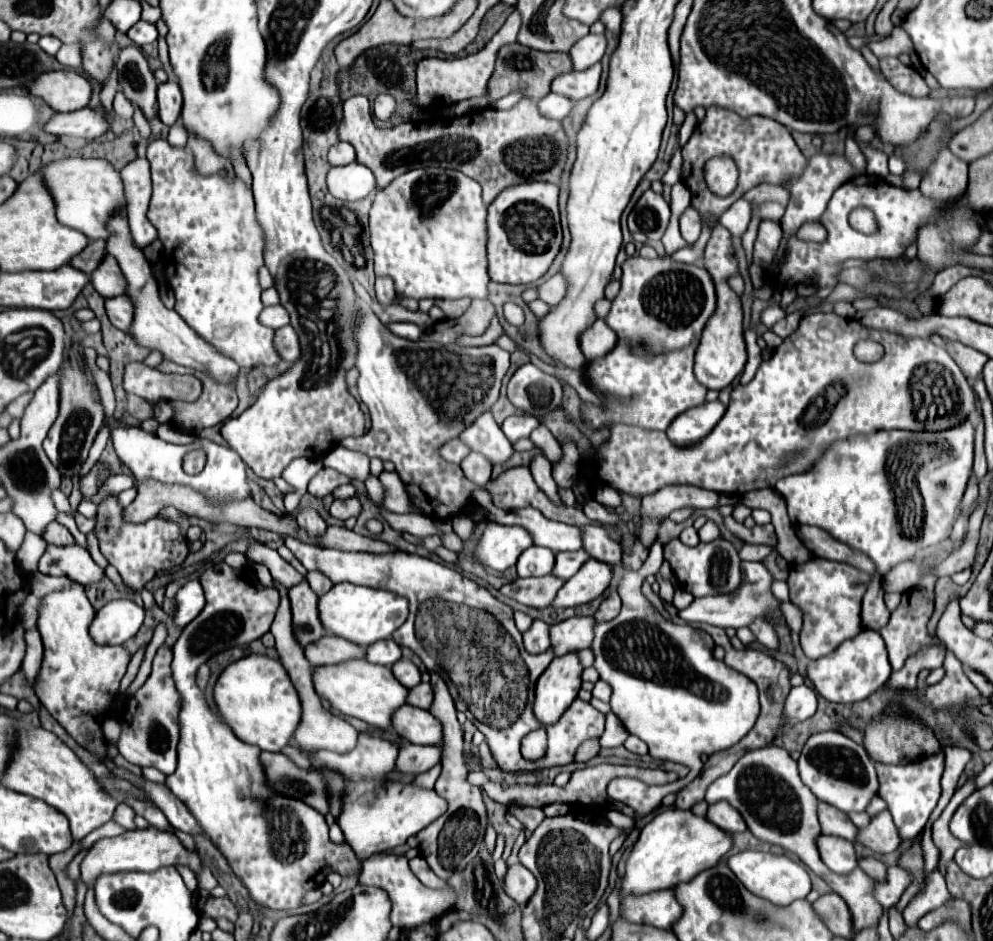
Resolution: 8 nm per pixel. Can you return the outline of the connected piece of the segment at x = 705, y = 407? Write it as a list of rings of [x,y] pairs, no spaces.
[[[712,401],[712,403],[702,403],[698,407],[686,409],[684,413],[680,413],[668,427],[668,437],[676,443],[676,445],[690,445],[700,441],[702,437],[706,437],[716,423],[722,419],[726,407],[720,401]]]

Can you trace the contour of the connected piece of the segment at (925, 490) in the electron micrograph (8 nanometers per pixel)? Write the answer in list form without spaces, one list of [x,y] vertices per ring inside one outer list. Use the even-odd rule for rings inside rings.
[[[970,419],[946,431],[878,431],[872,435],[854,435],[844,441],[834,441],[812,469],[782,477],[774,489],[788,505],[790,521],[814,525],[828,531],[832,537],[866,553],[884,575],[894,565],[906,559],[920,557],[926,549],[942,541],[956,507],[964,495],[974,459],[974,427]]]

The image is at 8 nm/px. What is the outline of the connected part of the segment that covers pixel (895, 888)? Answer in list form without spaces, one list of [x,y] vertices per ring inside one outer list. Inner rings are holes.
[[[892,865],[886,869],[886,881],[878,881],[874,879],[874,899],[882,905],[882,907],[892,907],[894,903],[900,901],[900,895],[904,893],[904,889],[910,883],[910,875],[908,871],[904,871],[898,865]]]

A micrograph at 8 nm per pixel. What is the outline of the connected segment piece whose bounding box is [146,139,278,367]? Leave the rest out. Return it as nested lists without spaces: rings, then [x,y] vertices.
[[[154,139],[148,143],[146,153],[152,167],[154,193],[148,209],[148,219],[158,229],[164,245],[164,269],[168,283],[176,295],[176,313],[212,345],[218,353],[230,357],[240,367],[276,365],[278,355],[274,353],[274,331],[260,325],[258,315],[264,309],[260,301],[258,269],[264,265],[262,257],[262,229],[254,221],[254,197],[252,191],[236,179],[228,183],[228,177],[210,175],[204,177],[194,169],[194,157],[188,149],[176,149],[168,141]]]

